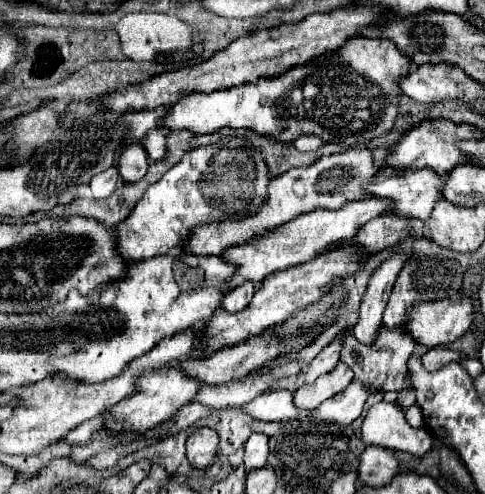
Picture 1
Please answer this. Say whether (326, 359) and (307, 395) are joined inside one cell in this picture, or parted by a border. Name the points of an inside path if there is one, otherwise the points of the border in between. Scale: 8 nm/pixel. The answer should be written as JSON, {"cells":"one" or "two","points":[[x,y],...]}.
{"cells":"two","points":[[305,384],[312,384],[322,375],[330,373],[341,360]]}

